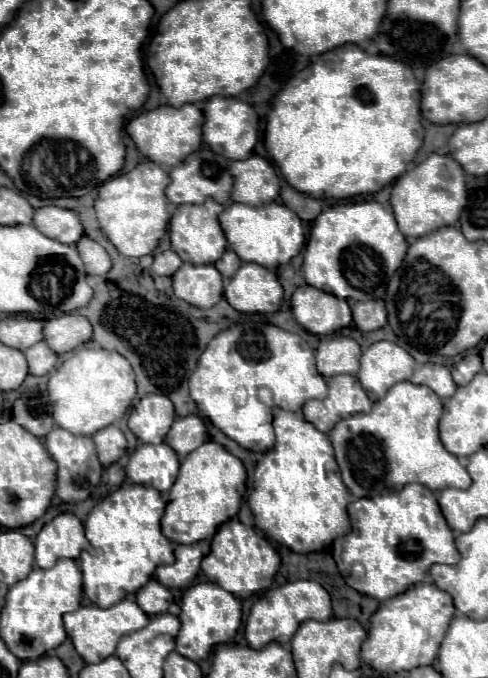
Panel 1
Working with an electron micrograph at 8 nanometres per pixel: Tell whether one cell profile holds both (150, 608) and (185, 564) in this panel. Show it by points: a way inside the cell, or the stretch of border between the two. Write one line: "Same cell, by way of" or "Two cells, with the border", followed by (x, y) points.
Two cells, with the border (154, 577), (155, 579), (158, 579), (158, 582), (161, 582), (164, 586), (166, 586), (166, 588), (169, 588), (171, 590)

